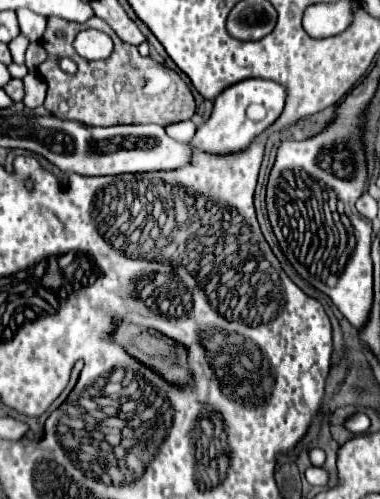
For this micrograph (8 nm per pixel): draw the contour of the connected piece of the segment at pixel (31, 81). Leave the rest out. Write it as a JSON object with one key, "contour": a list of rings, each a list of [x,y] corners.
{"contour":[[[29,72],[25,78],[23,78],[23,84],[25,84],[25,100],[23,104],[27,108],[37,108],[43,104],[45,100],[45,92],[47,92],[47,84],[45,80],[37,74],[37,72]]]}

